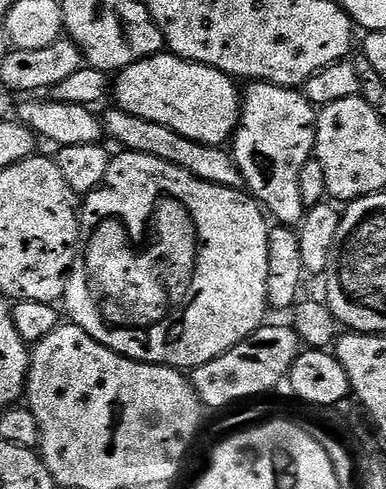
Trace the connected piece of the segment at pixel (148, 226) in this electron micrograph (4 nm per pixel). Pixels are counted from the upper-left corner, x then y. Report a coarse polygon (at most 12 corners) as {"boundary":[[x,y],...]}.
{"boundary":[[113,155],[67,319],[193,370],[265,323],[247,191]]}

